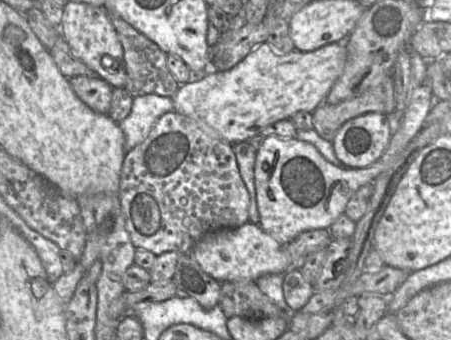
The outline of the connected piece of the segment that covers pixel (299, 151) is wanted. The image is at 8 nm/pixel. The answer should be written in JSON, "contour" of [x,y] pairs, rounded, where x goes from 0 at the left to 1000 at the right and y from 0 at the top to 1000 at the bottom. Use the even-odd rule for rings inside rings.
{"contour":[[[909,144],[909,185],[907,306],[858,435],[820,488],[798,497],[745,488],[723,471],[685,418],[656,403],[630,409],[608,397],[585,403],[568,450],[563,503],[574,665],[623,721],[636,726],[647,706],[678,679],[732,674],[747,641],[765,624],[769,597],[785,568],[798,550],[829,538],[940,371],[956,318],[956,235],[947,218],[947,185],[916,144]]]}

